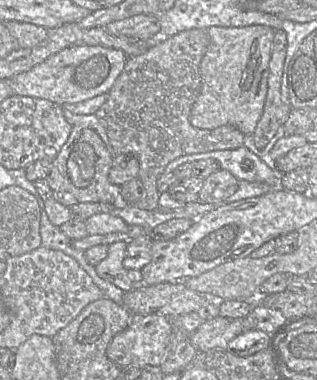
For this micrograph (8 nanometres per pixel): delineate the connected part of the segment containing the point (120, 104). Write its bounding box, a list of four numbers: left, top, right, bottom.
[95,28,245,210]

